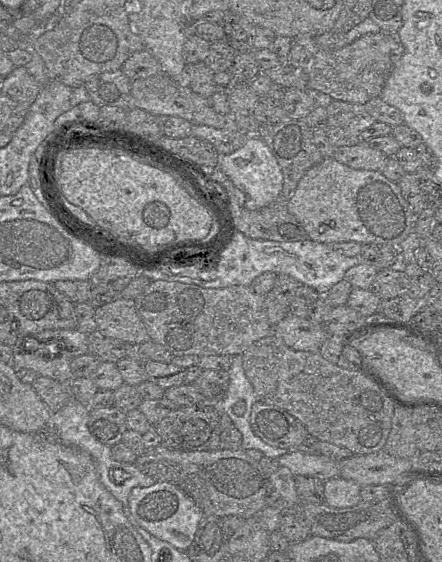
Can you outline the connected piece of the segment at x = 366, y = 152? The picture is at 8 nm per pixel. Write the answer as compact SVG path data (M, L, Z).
M360 142L354 146L334 148L333 158L353 169L382 171L389 157L380 150Z

